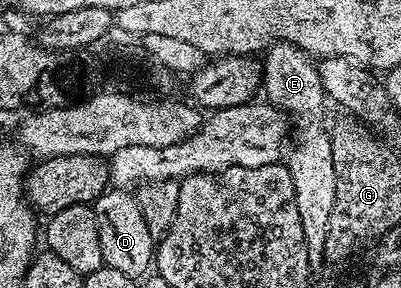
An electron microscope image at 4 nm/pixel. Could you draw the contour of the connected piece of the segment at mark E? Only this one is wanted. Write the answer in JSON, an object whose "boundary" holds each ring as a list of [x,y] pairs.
{"boundary":[[[277,42],[267,49],[262,56],[262,92],[265,92],[267,103],[273,104],[275,108],[279,108],[281,112],[287,114],[289,117],[295,118],[294,126],[298,128],[298,132],[294,134],[294,140],[296,136],[296,145],[289,147],[286,152],[286,163],[290,170],[290,178],[294,178],[294,202],[298,202],[298,219],[302,221],[302,238],[306,238],[306,250],[308,251],[308,266],[309,269],[316,270],[323,264],[326,264],[326,257],[324,254],[324,243],[326,242],[326,234],[330,231],[330,214],[334,210],[334,194],[338,190],[338,178],[334,174],[334,158],[332,157],[332,142],[329,133],[325,130],[324,126],[320,123],[320,114],[326,105],[326,97],[324,94],[324,87],[322,86],[322,78],[320,77],[320,70],[317,61],[313,57],[309,56],[307,52],[303,52],[302,49],[296,44],[289,44],[287,42]]]}

